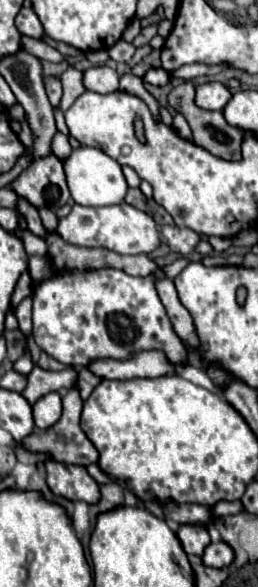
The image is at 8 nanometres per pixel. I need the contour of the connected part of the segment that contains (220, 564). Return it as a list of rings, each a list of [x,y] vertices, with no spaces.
[[[224,542],[208,544],[204,554],[202,554],[202,562],[206,566],[212,566],[212,568],[226,568],[232,560],[234,560],[232,548],[228,544],[224,544]]]

